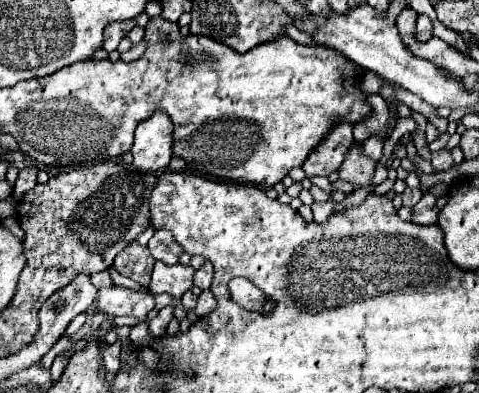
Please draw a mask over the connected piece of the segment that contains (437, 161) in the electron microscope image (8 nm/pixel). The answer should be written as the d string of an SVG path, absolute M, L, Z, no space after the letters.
M448 149L434 151L434 153L432 153L430 163L432 163L432 167L434 167L434 171L436 171L436 173L450 169L450 167L452 167L452 157L450 157L450 151L448 151Z

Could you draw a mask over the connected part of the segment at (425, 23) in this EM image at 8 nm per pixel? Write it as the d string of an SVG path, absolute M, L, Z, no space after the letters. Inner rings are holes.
M426 15L418 17L418 25L416 25L416 39L418 41L428 41L432 39L432 23Z

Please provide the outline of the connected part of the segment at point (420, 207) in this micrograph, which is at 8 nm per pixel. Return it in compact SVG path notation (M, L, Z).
M424 193L418 205L412 209L412 223L416 225L434 225L438 221L440 209L436 207L436 197L432 193Z

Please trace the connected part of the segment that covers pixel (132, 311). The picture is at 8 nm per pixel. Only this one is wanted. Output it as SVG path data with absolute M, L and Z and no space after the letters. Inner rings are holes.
M104 287L98 291L98 309L106 315L128 315L146 321L146 315L154 309L154 295L124 287Z

